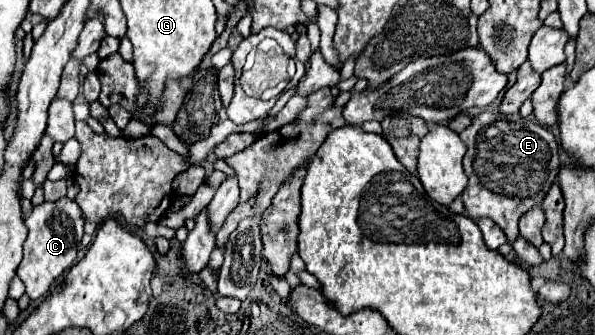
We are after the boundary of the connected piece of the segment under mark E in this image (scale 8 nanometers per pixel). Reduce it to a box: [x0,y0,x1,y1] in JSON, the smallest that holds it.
[460,111,560,245]

